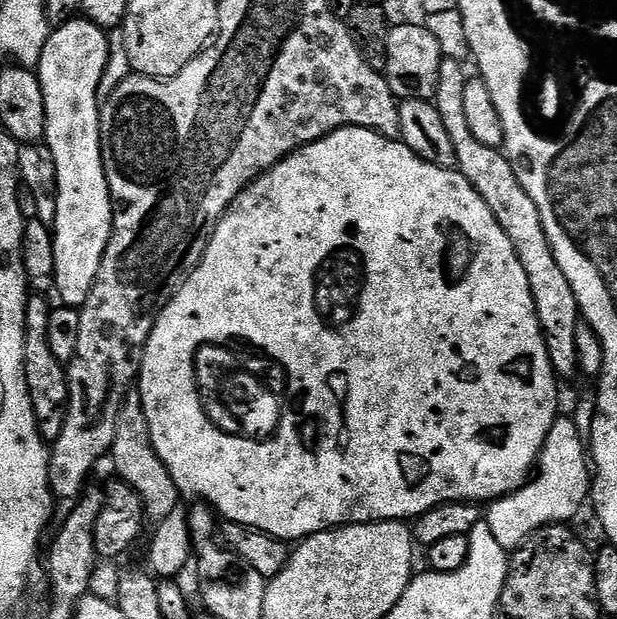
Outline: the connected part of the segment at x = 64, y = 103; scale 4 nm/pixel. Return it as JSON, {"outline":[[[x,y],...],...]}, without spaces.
{"outline":[[[77,16],[66,24],[55,27],[49,33],[42,48],[42,60],[38,67],[38,77],[44,107],[46,108],[46,145],[52,151],[56,165],[56,220],[51,227],[54,244],[54,291],[68,308],[79,308],[86,304],[96,283],[102,264],[102,256],[112,235],[112,212],[114,203],[108,191],[108,181],[104,171],[104,161],[100,151],[100,107],[97,98],[99,80],[108,58],[108,36],[105,27],[96,26],[89,18]]]}

